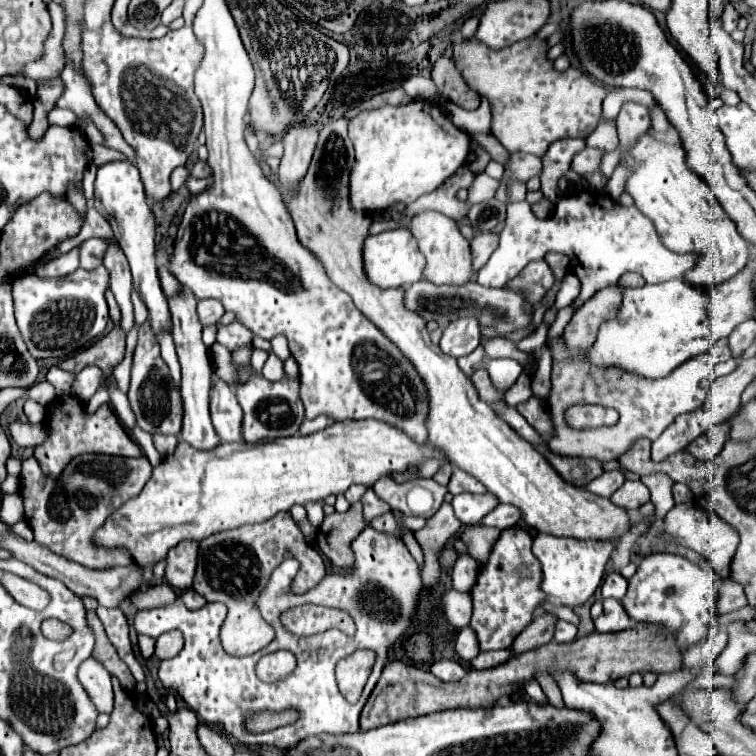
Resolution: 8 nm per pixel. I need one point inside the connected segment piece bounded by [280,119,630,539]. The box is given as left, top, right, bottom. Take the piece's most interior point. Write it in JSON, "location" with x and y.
{"location":[477,440]}

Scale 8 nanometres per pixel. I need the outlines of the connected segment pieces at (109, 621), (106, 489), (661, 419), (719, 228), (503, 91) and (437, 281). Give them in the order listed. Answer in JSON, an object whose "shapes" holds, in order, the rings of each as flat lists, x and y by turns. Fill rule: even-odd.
{"shapes":[[[102,607,102,609,96,609,96,615,100,617,108,639,116,647,120,659,132,671,134,679,136,681,144,681,144,669,134,657,134,651,132,651,132,645,130,645,130,637,128,637,128,621,126,621,124,613,120,609,104,609]],[[78,455,64,469,62,477,52,481,42,473,34,457,24,459,20,471,20,495,24,499,26,523,34,531,34,541,52,549,52,553,60,553,60,557,90,569,130,565,132,557,128,557,126,551,96,547,92,535,120,505,142,491,150,473,152,465,146,457,126,459,116,455]],[[728,339,716,341,708,353,700,353,684,363,684,369,674,369,662,379,644,379,620,369,594,369,586,359,574,359,570,363,552,365,552,393,548,397,552,421,556,423,556,437,548,439,550,451,566,457,592,457,598,461,612,461,620,457,636,439,646,437,654,441,680,413,690,413,700,409,708,399,712,367,720,361,732,357,728,349],[574,403,600,403,602,407,612,407,620,413,620,421,614,427,598,429,572,429,564,421,564,413]],[[644,133,624,155,622,163,634,167,634,173,626,183,626,191,632,195,636,207,652,219,664,247,674,253,698,255,698,265,684,275,684,283,712,291,748,265,748,241,736,231,736,223,726,217,708,185,686,167,686,153,682,147,674,147,654,139,650,133]],[[464,39,452,45,456,69,478,95,486,97,494,117,494,137,508,151,542,157,546,149,568,135,588,137,600,121,606,89,576,67,556,71,548,59,546,39,524,39,506,49,488,49,482,41],[468,61,468,63,462,63]],[[424,211,414,215,412,219,412,235,418,239,420,251,426,257,426,267,422,273,422,279,432,285,466,285,474,279,472,269,472,255,470,255,470,243,462,237,458,231,458,225,454,219,444,217,436,211]]]}

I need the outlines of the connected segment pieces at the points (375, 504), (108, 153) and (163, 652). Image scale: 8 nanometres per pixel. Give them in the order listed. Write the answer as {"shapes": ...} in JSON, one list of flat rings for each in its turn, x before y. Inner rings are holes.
{"shapes":[[[368,489,368,491,364,493,362,505,364,505,364,521,366,521,366,525,370,525,370,521,372,521,374,517,384,515,384,513,390,511,390,505,384,503,384,501,380,501,372,489]],[[90,145,86,155,92,161,92,165,106,165,112,161,124,161,126,159,120,151,114,151,114,149,108,149,102,145]],[[168,631,156,639,156,657,158,659,170,659,178,655,182,649,182,633,180,631]]]}

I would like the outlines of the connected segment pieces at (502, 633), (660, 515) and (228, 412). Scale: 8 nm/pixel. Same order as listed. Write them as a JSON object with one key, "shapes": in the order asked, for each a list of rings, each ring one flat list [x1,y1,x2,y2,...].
{"shapes":[[[508,527,500,531,500,537,492,545,488,561,478,567,478,577,470,589,474,611,470,627,476,631,480,641,480,651,506,649,512,645,512,637,524,629,534,619,534,611,546,599,540,589,542,569,532,555,532,535,524,527]],[[656,473,656,475,642,477,642,483,650,489,652,503,656,507,656,523,662,525,666,513,674,507,674,499,672,499,672,483,674,481,664,473]],[[216,381,212,385,210,413,212,413,214,429,222,441,234,441,234,443,244,441,242,433,240,433,242,409,238,405,236,393,224,381]]]}

